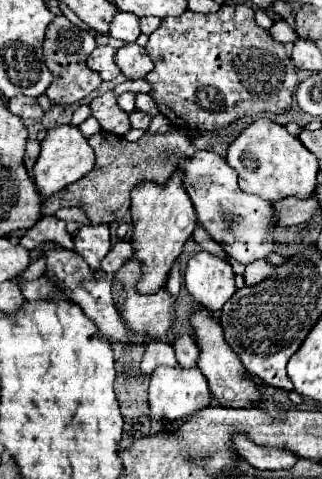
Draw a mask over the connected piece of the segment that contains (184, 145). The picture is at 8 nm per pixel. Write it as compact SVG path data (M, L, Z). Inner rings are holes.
M168 130L166 134L150 134L146 132L138 142L128 142L120 136L108 134L108 132L98 132L90 140L90 146L94 148L96 154L96 164L78 182L66 186L64 190L52 194L52 196L42 196L42 216L54 216L58 208L68 208L68 206L78 206L84 210L88 220L92 224L114 224L120 222L126 212L130 210L130 192L136 184L142 182L154 182L158 186L164 186L164 182L172 176L176 168L176 158L182 154L194 154L196 148L186 136L184 130Z

